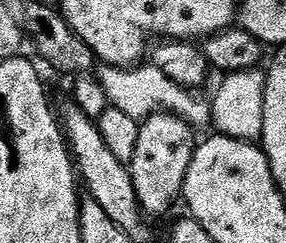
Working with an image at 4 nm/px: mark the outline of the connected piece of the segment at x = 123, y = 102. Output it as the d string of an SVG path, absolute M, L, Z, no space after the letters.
M106 64L102 71L97 71L98 83L108 95L110 105L120 108L139 120L145 120L156 113L176 114L191 126L201 127L201 122L211 118L214 130L226 138L241 138L243 142L257 143L264 132L264 92L266 91L266 75L261 69L241 70L235 74L227 74L221 80L214 99L210 102L210 110L202 98L197 98L193 89L177 86L160 68L153 64L134 64L127 68L122 64Z

